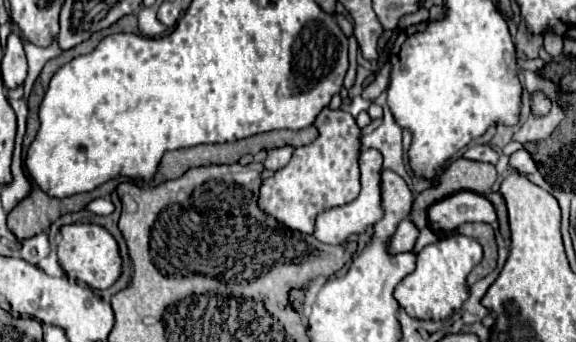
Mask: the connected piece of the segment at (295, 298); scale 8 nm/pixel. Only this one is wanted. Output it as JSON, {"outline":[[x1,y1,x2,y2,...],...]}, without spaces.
{"outline":[[314,281,306,283,306,285,304,285,304,287,300,287,300,289,290,289,288,299,290,299,290,305,292,305,292,309,294,309,294,311,298,311,298,313,302,313,302,311,304,311,304,303,306,303,308,287,310,287,312,283,314,283]]}

